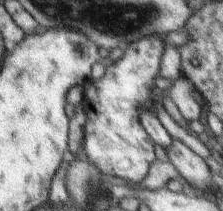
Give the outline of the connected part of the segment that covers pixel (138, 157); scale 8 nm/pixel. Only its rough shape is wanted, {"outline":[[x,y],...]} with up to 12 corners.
{"outline":[[162,36],[126,46],[90,81],[83,149],[103,175],[138,183],[154,159]]}

